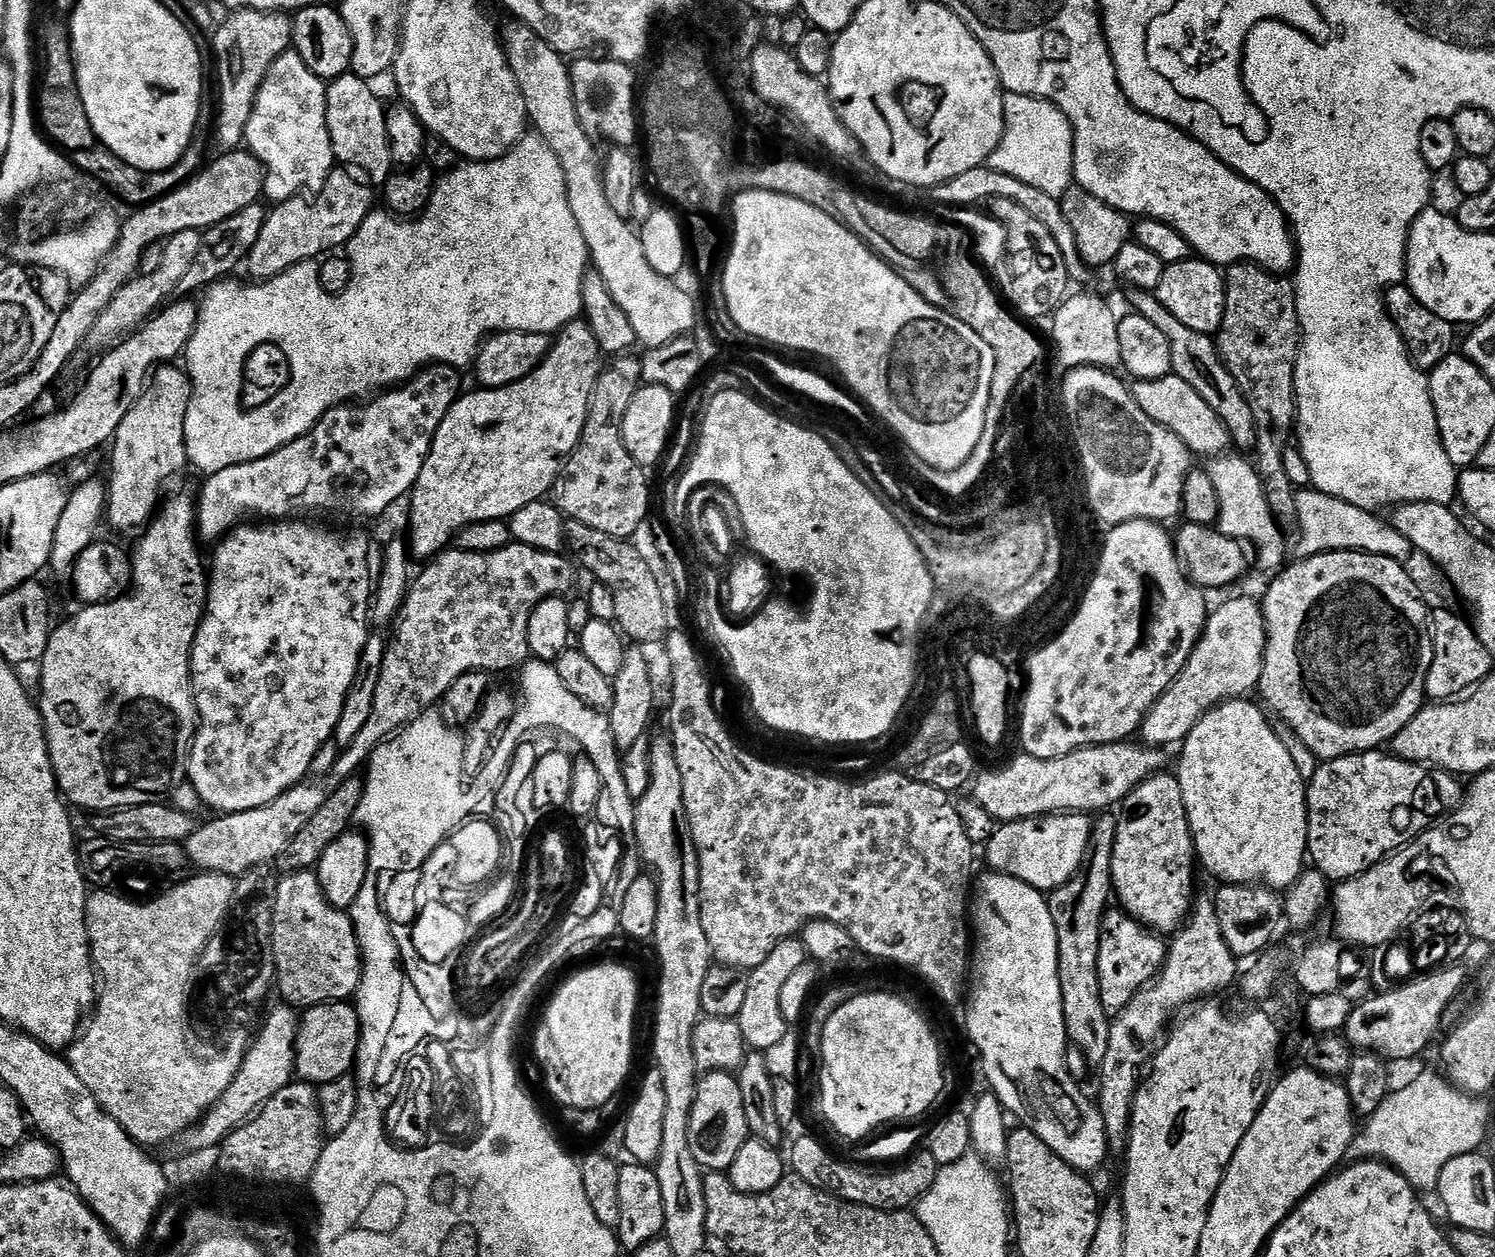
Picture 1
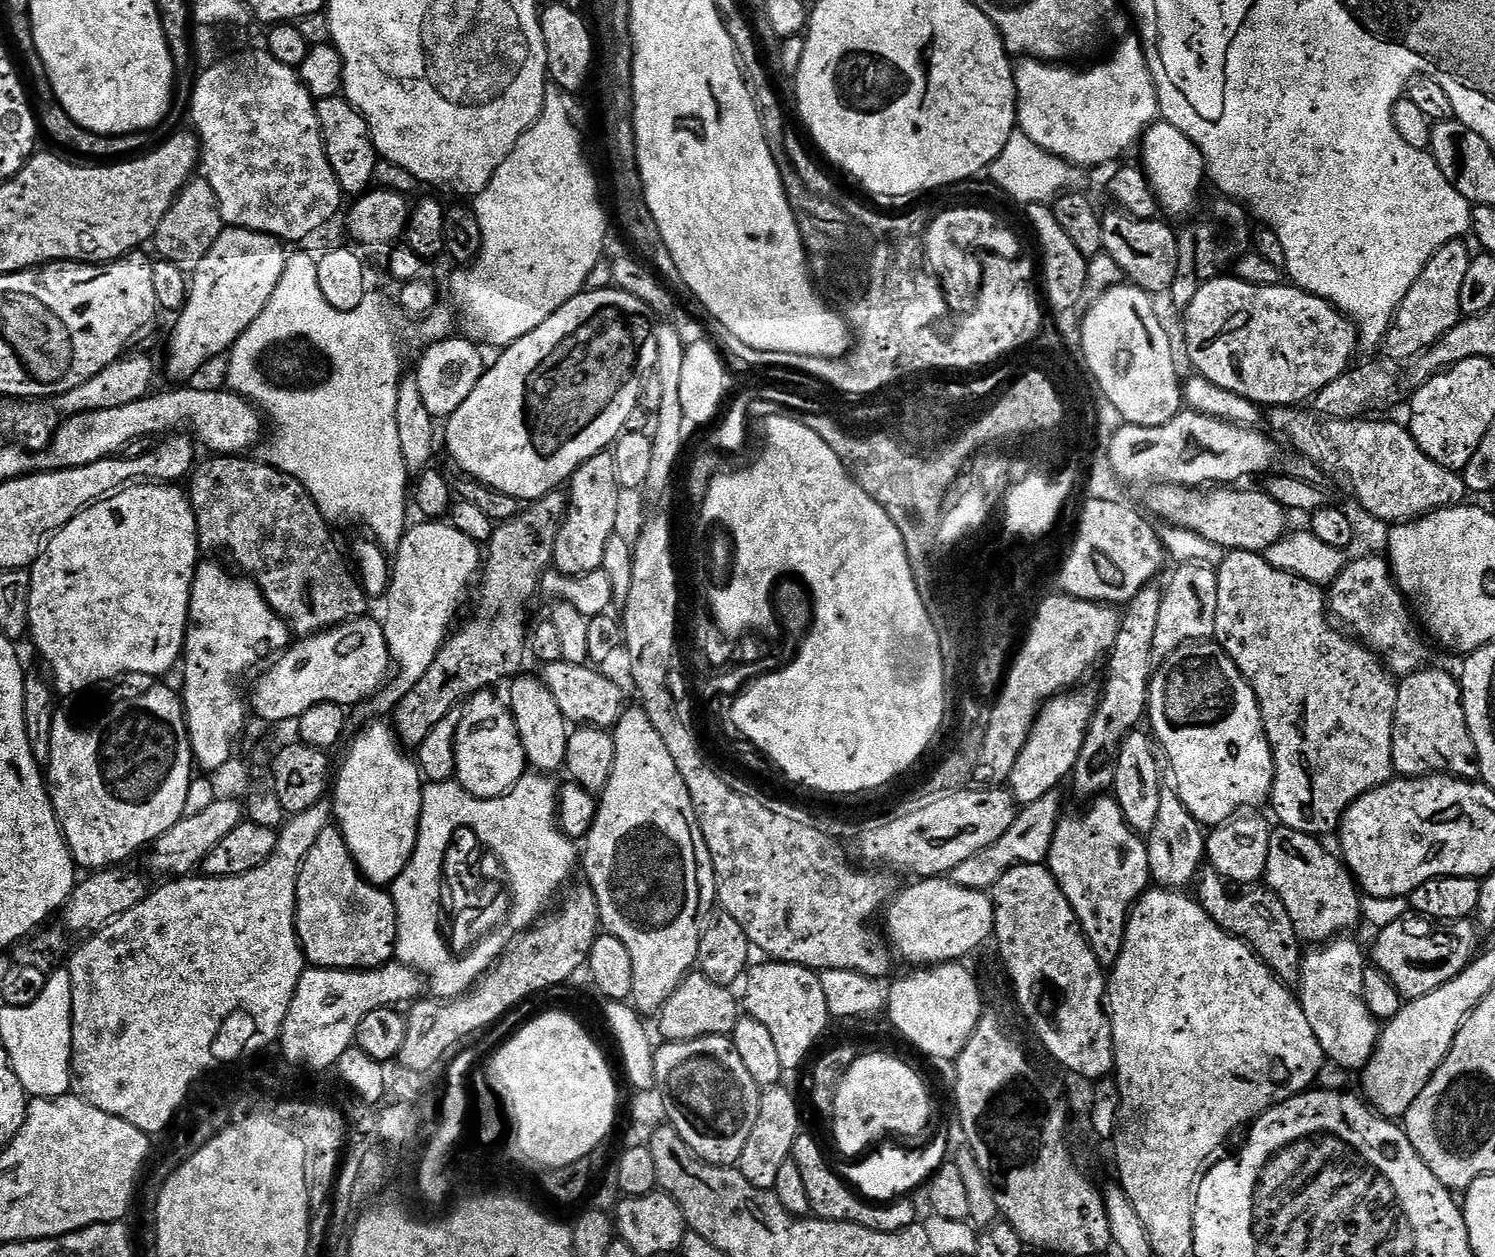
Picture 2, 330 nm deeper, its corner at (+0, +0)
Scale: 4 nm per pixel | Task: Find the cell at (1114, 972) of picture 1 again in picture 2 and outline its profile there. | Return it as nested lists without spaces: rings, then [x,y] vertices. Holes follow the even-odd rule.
[[[1101,795],[1089,804],[1092,805],[1081,816],[1065,815],[1057,823],[1046,867],[1054,874],[1062,894],[1066,894],[1098,962],[1101,966],[1111,966],[1120,953],[1124,928],[1128,925],[1128,914],[1132,911],[1132,905],[1150,888],[1148,846],[1126,822],[1120,803],[1111,795]]]

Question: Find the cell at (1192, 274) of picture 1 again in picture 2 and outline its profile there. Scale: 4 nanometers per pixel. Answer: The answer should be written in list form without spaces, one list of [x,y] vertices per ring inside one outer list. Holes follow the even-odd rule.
[[[1221,274],[1215,280],[1205,280],[1199,287],[1200,289],[1193,294],[1192,301],[1189,302],[1188,309],[1184,312],[1184,344],[1188,347],[1189,362],[1196,367],[1193,369],[1202,378],[1214,382],[1214,386],[1222,386],[1222,390],[1230,390],[1230,394],[1238,394],[1242,398],[1261,406],[1300,406],[1305,403],[1303,400],[1311,401],[1317,392],[1320,392],[1326,386],[1330,386],[1330,382],[1334,382],[1334,378],[1338,378],[1342,373],[1353,367],[1354,359],[1352,360],[1352,355],[1358,352],[1356,326],[1330,302],[1326,302],[1309,292],[1304,292],[1295,286],[1289,286],[1284,282],[1274,286],[1254,286],[1250,282],[1242,282],[1236,279],[1235,275],[1232,274]]]

